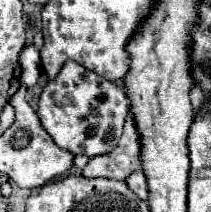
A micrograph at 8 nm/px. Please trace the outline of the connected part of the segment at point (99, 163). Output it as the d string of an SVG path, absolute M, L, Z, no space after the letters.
M128 114L124 124L124 134L114 148L114 152L106 156L90 158L88 166L84 168L86 178L112 178L112 180L126 180L130 172L140 168L140 144L138 132L134 128L134 120Z

